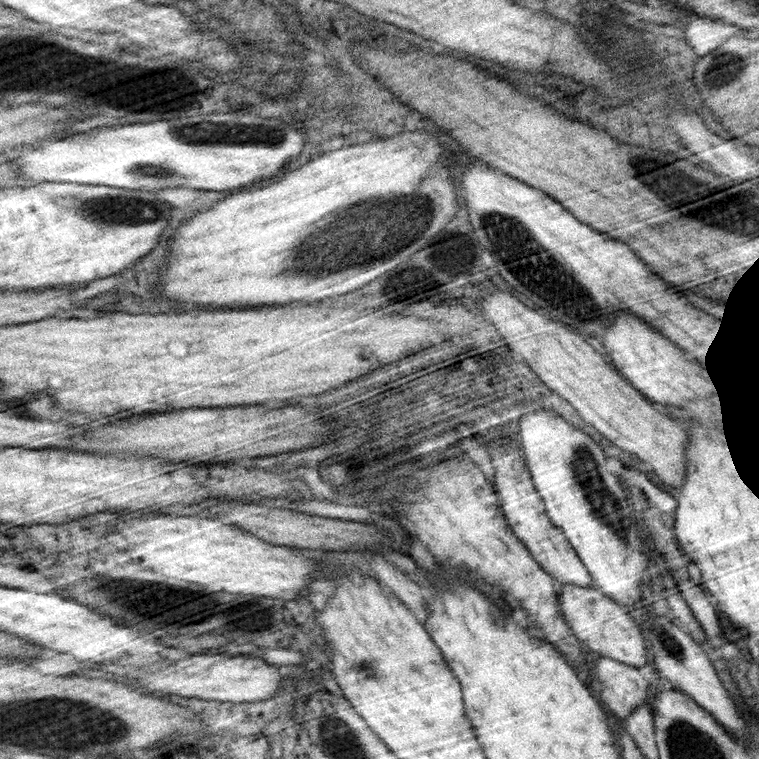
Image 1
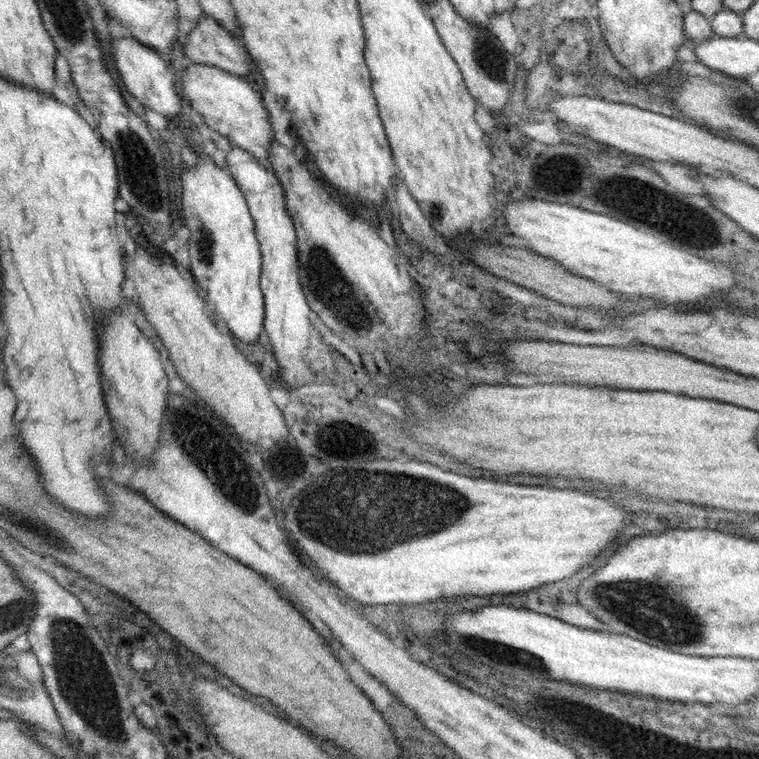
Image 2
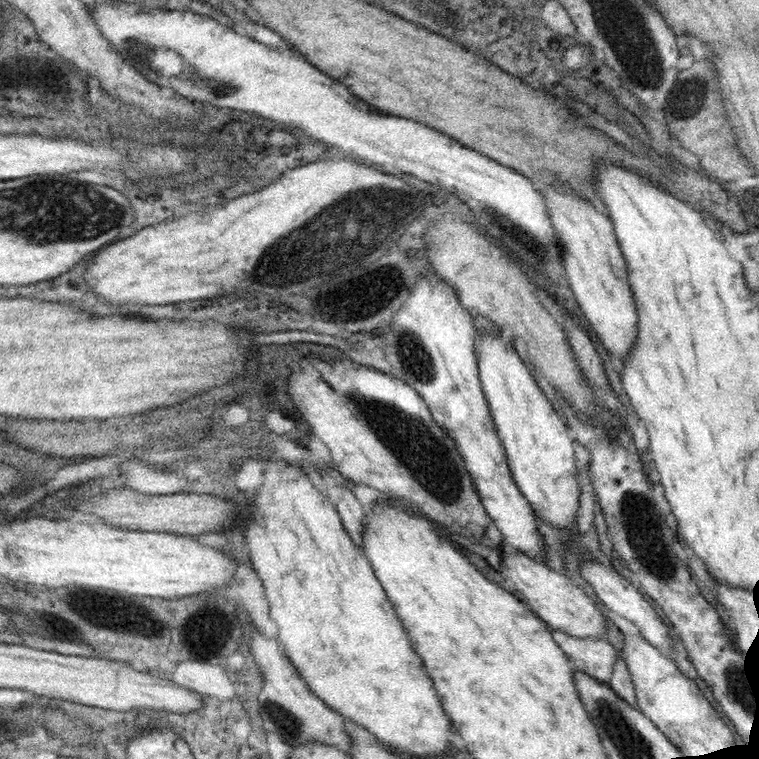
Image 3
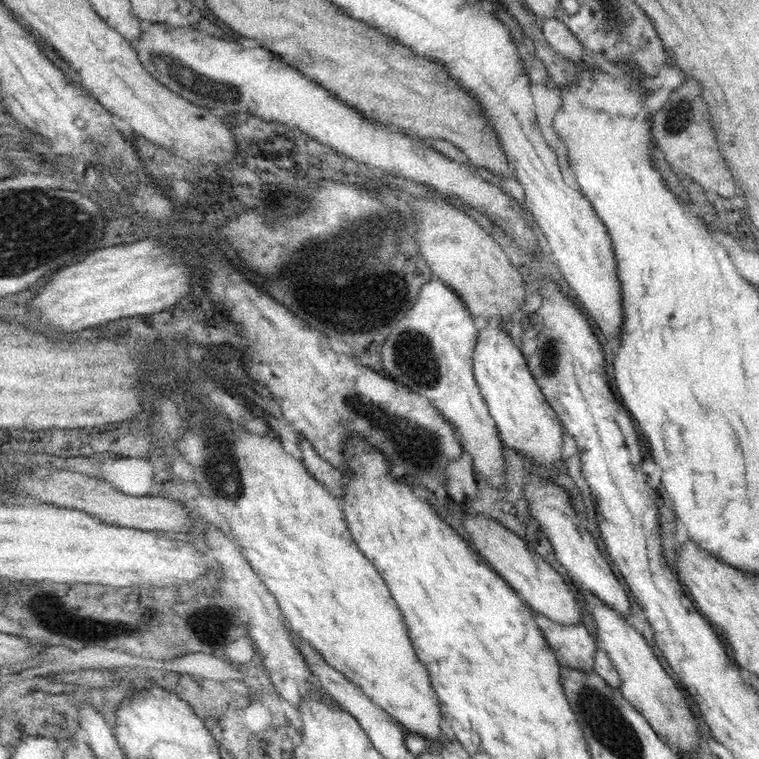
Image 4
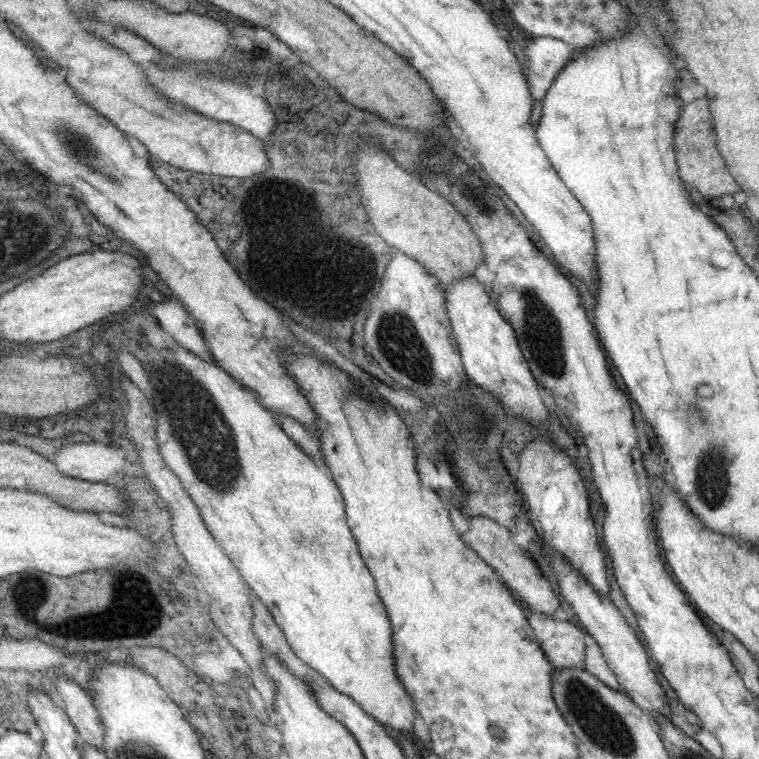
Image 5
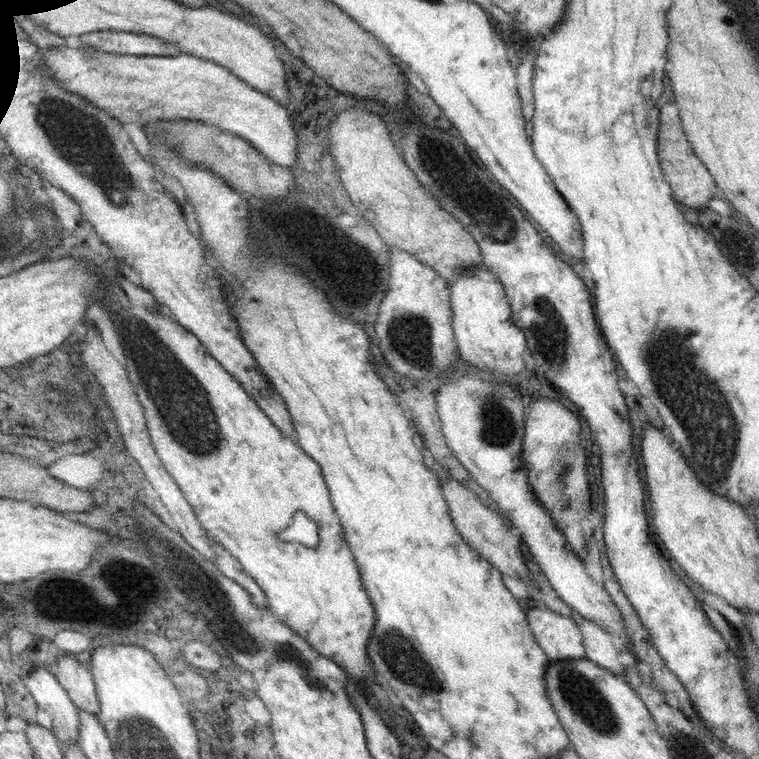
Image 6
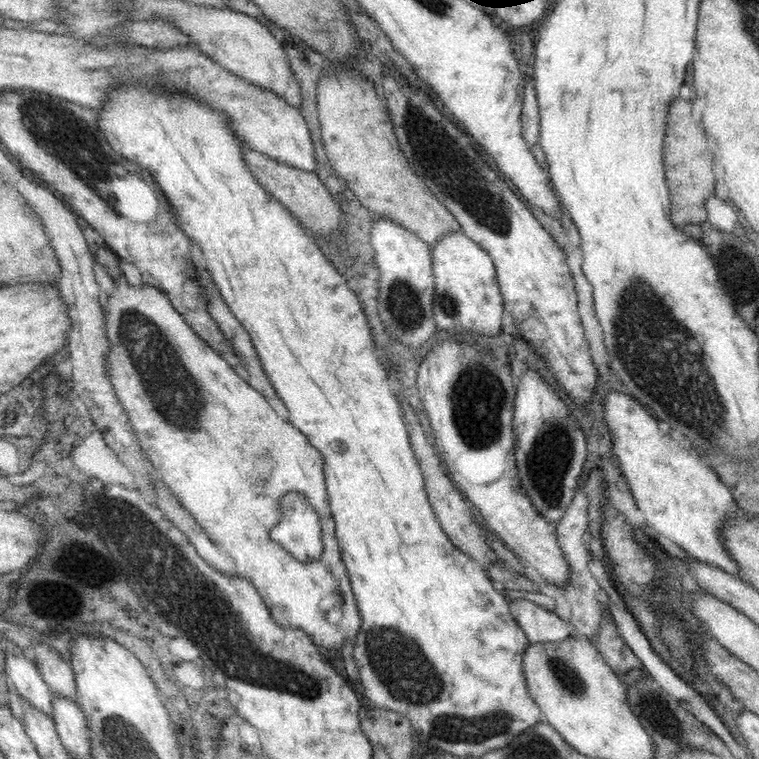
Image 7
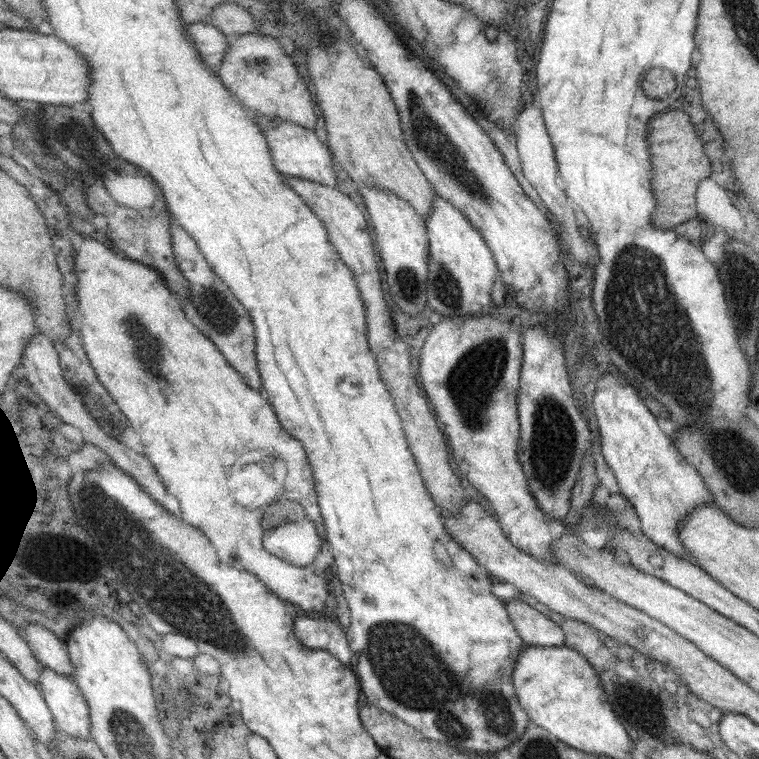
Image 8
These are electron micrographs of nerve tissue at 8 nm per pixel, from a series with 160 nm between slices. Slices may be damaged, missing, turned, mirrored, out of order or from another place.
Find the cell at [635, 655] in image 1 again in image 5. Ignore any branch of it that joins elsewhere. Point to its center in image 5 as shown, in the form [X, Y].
[491, 543]

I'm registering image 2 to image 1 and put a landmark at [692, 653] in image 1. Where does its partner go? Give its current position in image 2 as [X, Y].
[110, 58]

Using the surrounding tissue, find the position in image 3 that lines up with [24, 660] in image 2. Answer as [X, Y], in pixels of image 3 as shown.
[685, 40]

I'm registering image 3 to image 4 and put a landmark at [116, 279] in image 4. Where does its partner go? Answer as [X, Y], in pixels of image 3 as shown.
[121, 271]

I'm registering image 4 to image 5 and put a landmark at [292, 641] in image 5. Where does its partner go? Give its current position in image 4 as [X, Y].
[294, 624]

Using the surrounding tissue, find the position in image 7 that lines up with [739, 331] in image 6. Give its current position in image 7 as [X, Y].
[732, 341]

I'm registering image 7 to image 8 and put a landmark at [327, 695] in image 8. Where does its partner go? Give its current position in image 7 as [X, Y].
[329, 709]

